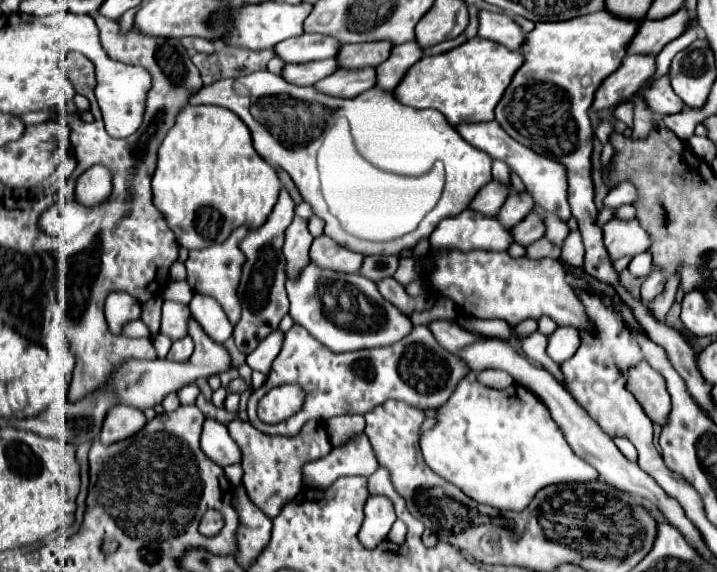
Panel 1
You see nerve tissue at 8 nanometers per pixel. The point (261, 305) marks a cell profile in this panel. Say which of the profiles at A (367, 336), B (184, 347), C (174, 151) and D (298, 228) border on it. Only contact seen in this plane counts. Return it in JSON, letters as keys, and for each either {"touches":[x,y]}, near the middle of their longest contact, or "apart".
{"A":{"touches":[286,294]},"B":"apart","C":{"touches":[271,212]},"D":{"touches":[283,245]}}

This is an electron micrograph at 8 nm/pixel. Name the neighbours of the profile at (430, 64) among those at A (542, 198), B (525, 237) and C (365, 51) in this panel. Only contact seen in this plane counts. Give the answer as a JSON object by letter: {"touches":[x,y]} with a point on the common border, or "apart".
{"A":{"touches":[474,122]},"B":"apart","C":"apart"}

